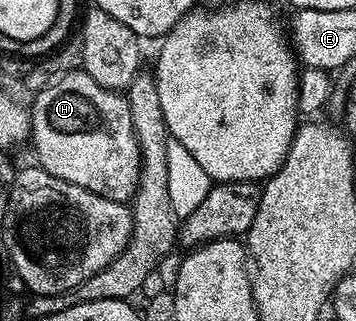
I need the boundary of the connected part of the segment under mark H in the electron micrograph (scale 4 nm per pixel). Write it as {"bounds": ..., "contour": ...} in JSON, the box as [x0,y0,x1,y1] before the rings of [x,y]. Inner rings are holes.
{"bounds":[32,71,142,202],"contour":[[[77,71],[62,74],[46,89],[35,92],[32,99],[32,146],[40,168],[56,179],[84,187],[104,199],[129,202],[138,186],[142,156],[132,127],[132,111],[125,96],[113,89],[100,87],[100,83],[96,83],[96,79],[85,71]]]}

